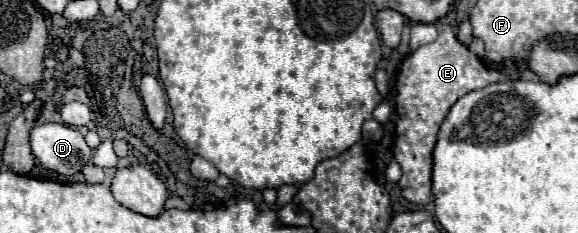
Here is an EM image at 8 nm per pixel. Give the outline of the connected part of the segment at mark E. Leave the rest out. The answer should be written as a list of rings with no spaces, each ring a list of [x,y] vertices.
[[[451,25],[439,27],[439,37],[433,43],[421,45],[401,65],[397,75],[397,121],[395,121],[395,147],[393,159],[401,165],[401,195],[417,205],[433,201],[431,191],[431,169],[433,169],[433,147],[437,141],[439,125],[449,113],[451,105],[469,91],[483,89],[499,81],[499,71],[487,69],[481,59],[471,53],[463,43],[457,41]]]

